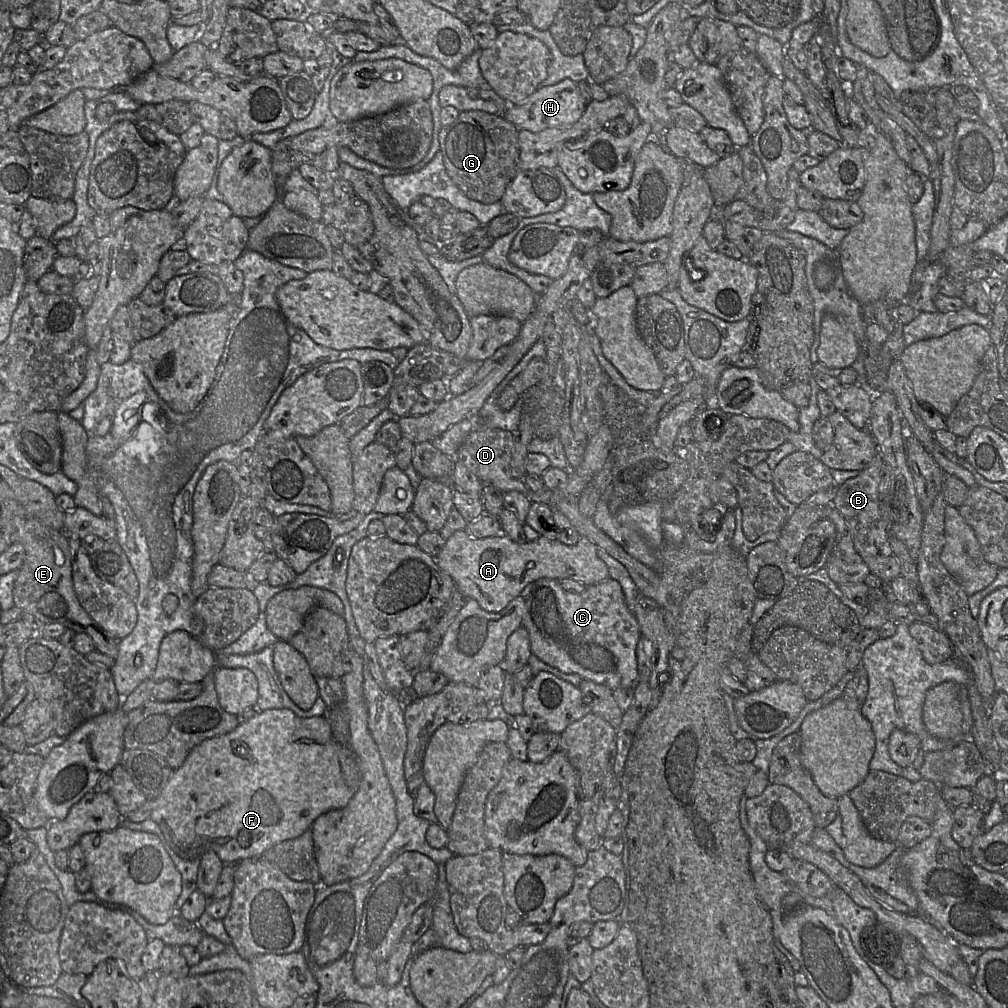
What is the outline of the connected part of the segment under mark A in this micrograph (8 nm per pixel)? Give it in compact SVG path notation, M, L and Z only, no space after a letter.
M458 530L445 540L442 550L434 558L466 599L474 599L483 610L497 613L519 596L525 586L542 577L572 579L585 586L606 580L609 578L607 565L596 552L597 546L586 537L580 537L575 545L541 535L535 541L518 543L505 534L478 539L465 530Z

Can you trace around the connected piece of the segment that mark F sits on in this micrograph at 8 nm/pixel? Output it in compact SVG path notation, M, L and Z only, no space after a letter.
M287 708L266 709L223 735L203 740L189 752L183 764L173 771L167 785L155 798L155 807L150 818L162 828L167 842L174 853L187 860L200 858L208 850L214 851L225 864L237 864L251 857L259 857L265 850L284 840L298 837L311 828L313 821L321 814L347 806L357 792L361 779L358 760L347 747L337 743L325 716L300 717Z

